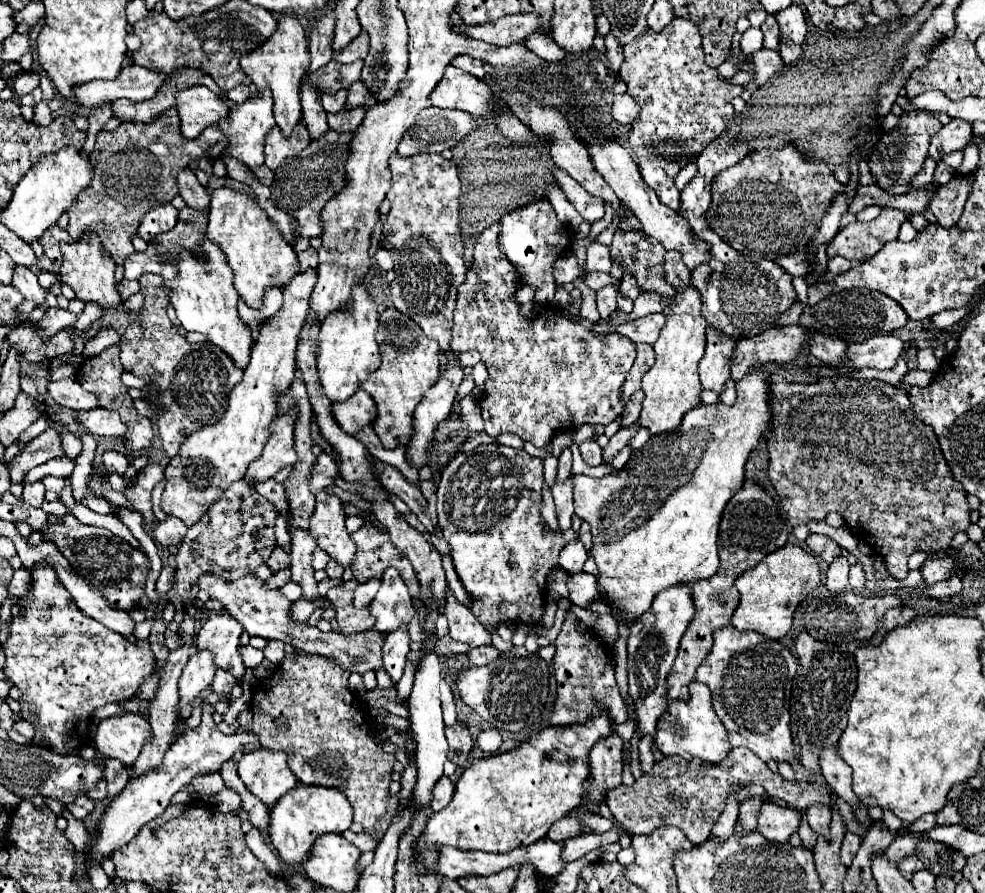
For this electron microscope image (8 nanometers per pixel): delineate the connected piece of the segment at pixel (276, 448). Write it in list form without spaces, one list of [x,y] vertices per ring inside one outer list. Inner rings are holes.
[[[292,408],[286,416],[276,418],[270,426],[270,440],[264,444],[264,452],[252,468],[248,468],[248,476],[244,480],[252,486],[256,482],[272,478],[284,466],[292,466],[296,462],[294,440],[292,440],[292,424],[296,420],[296,408]]]

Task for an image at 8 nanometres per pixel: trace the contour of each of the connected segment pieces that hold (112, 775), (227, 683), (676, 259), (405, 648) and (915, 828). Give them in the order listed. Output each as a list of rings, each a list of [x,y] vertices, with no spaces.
[[[106,760],[104,778],[108,782],[108,796],[110,798],[118,796],[124,790],[124,786],[128,784],[128,772],[126,772],[124,764],[120,764],[120,760]]]
[[[216,670],[214,680],[212,680],[212,684],[210,684],[210,690],[212,690],[214,694],[230,694],[230,690],[234,688],[236,682],[240,682],[240,680],[236,680],[230,672]]]
[[[670,250],[664,254],[664,280],[674,286],[676,292],[684,292],[684,288],[690,286],[690,272],[684,268],[680,252]]]
[[[400,628],[400,632],[388,634],[382,646],[382,662],[392,684],[398,684],[398,680],[402,678],[408,652],[410,652],[410,640],[406,634],[406,628]]]
[[[926,814],[924,818],[920,818],[918,822],[910,824],[904,832],[928,832],[936,826],[936,814]]]

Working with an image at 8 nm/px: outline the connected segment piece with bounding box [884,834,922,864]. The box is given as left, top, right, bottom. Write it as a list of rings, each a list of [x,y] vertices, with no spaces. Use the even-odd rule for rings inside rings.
[[[906,834],[904,838],[894,838],[894,842],[886,848],[884,856],[892,862],[892,864],[900,864],[906,856],[914,854],[916,844],[920,842],[922,834]]]

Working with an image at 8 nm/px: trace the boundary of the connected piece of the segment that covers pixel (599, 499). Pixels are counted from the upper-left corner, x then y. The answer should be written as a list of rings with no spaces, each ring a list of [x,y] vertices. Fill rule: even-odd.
[[[764,364],[764,366],[756,366],[752,368],[742,380],[736,382],[736,402],[732,406],[726,406],[722,402],[718,404],[710,404],[710,406],[698,406],[694,410],[690,410],[684,420],[682,426],[674,432],[666,432],[666,434],[658,434],[654,438],[648,440],[648,444],[640,450],[636,450],[630,460],[626,462],[626,466],[618,472],[618,474],[610,474],[604,478],[590,478],[590,476],[582,476],[582,474],[572,474],[572,484],[574,484],[574,506],[576,506],[576,514],[586,520],[590,524],[590,532],[592,532],[592,550],[590,556],[594,558],[596,566],[598,566],[598,598],[604,604],[608,604],[612,608],[612,614],[620,612],[624,616],[626,622],[638,620],[644,612],[650,610],[652,600],[656,598],[658,592],[676,586],[676,584],[690,584],[690,582],[698,582],[704,580],[712,574],[716,574],[718,570],[718,526],[720,526],[720,516],[722,510],[726,506],[726,502],[732,498],[732,494],[742,486],[744,482],[744,464],[750,456],[750,450],[754,450],[754,446],[758,446],[758,442],[762,438],[766,438],[770,434],[770,412],[768,412],[768,376],[776,370],[776,364]]]

